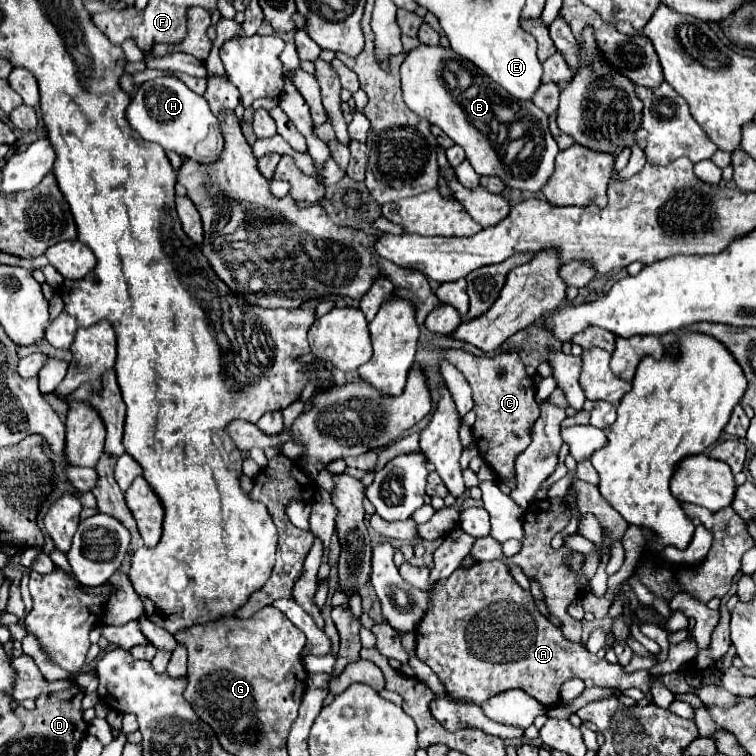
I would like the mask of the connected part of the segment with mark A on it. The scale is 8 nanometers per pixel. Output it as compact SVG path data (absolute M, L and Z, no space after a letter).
M498 559L486 563L474 563L472 567L456 569L448 579L440 581L434 591L434 607L426 615L426 619L416 629L416 657L424 661L442 681L446 693L452 699L472 701L482 705L490 697L508 691L508 689L522 689L530 697L534 697L542 705L558 705L560 701L560 685L566 679L580 677L592 679L600 687L618 687L628 689L636 687L644 693L650 691L650 673L636 671L626 675L620 665L612 665L606 659L598 659L596 655L588 653L582 643L570 643L558 627L554 627L536 607L534 597L530 591L522 589L512 575L508 573L506 565Z

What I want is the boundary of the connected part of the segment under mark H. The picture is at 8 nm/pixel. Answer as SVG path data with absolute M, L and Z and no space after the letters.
M158 77L144 81L136 89L126 109L126 119L144 141L158 143L166 151L176 151L180 157L194 159L198 163L214 163L220 157L224 141L218 119L212 115L208 101L190 91L176 77Z

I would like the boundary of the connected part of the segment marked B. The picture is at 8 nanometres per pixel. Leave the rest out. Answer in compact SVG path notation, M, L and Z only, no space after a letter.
M420 45L406 55L400 75L406 107L428 119L432 125L438 125L456 145L460 145L478 175L500 177L510 189L520 191L540 191L546 185L554 171L554 157L558 153L550 131L544 129L544 145L536 147L532 169L518 165L518 161L508 153L512 145L508 127L512 121L518 121L516 113L510 109L510 97L476 65L458 57L452 49Z

